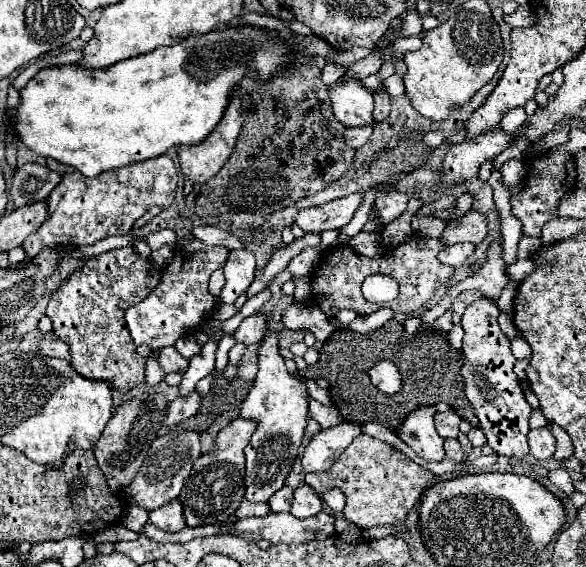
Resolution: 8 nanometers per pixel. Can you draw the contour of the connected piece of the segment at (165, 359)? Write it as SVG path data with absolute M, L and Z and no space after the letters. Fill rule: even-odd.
M164 346L164 348L156 350L156 352L154 352L154 358L160 360L160 368L162 368L166 374L176 372L176 370L182 370L182 372L184 372L184 370L188 368L188 360L182 358L174 346Z

